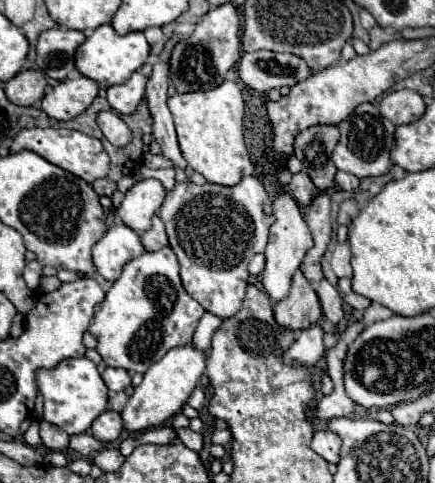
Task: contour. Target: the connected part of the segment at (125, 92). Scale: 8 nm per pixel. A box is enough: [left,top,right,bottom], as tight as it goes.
[108,71,148,115]

